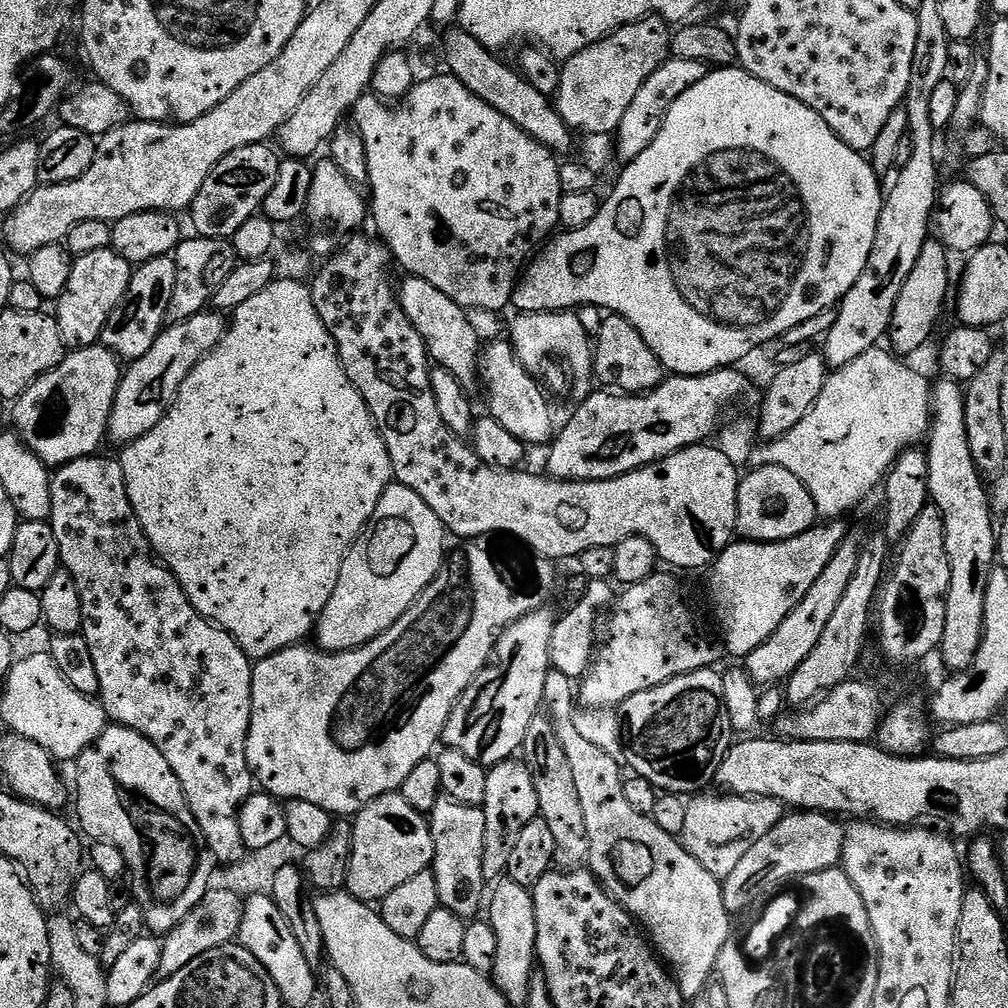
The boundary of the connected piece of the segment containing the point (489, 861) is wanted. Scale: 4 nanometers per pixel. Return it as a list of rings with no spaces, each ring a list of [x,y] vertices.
[[[523,759],[504,760],[502,763],[493,764],[488,768],[486,798],[482,807],[486,814],[486,839],[482,842],[482,874],[485,881],[496,882],[507,873],[510,850],[514,850],[514,842],[518,842],[518,834],[522,834],[522,830],[526,826],[530,826],[530,822],[540,815],[538,793],[534,791],[534,778],[530,778],[530,770]]]

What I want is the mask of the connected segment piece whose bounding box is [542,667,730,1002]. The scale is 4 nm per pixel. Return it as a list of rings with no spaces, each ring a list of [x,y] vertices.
[[[549,668],[542,694],[543,711],[552,721],[554,734],[558,734],[558,742],[562,742],[562,750],[566,750],[566,762],[570,762],[570,771],[574,773],[574,787],[578,789],[578,798],[582,802],[588,839],[587,867],[610,899],[615,904],[621,904],[628,911],[629,917],[646,933],[647,939],[670,969],[685,1001],[695,1001],[707,989],[708,981],[713,979],[722,946],[730,943],[730,914],[724,905],[721,881],[714,874],[710,874],[710,870],[706,870],[702,862],[695,860],[677,837],[666,834],[666,830],[662,830],[662,826],[658,826],[651,816],[638,814],[630,806],[630,802],[626,802],[625,777],[620,776],[622,765],[608,757],[598,746],[586,742],[574,727],[574,716],[578,709],[578,688],[573,677],[562,674],[562,670],[557,668]]]

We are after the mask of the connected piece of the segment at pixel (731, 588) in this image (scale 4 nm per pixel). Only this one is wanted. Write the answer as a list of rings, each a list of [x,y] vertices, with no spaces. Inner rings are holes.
[[[832,518],[813,525],[810,530],[803,531],[794,538],[773,541],[738,540],[729,544],[711,567],[710,596],[724,644],[734,657],[747,659],[754,649],[768,640],[794,606],[806,596],[806,591],[814,586],[822,571],[826,570],[830,559],[837,552],[837,546],[850,534],[846,523],[848,522],[845,519]]]

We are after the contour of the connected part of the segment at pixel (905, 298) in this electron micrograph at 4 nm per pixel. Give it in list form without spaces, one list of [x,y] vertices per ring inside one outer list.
[[[928,239],[920,247],[918,262],[914,262],[914,270],[910,270],[910,278],[906,278],[906,286],[902,286],[902,294],[898,294],[898,302],[894,306],[886,340],[891,351],[901,358],[908,358],[911,352],[918,351],[931,338],[932,330],[944,310],[944,303],[947,300],[949,303],[948,256],[950,256],[949,249],[939,240]]]

